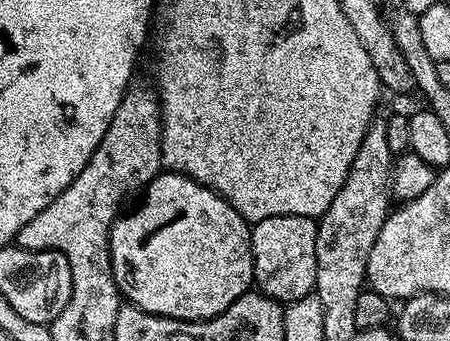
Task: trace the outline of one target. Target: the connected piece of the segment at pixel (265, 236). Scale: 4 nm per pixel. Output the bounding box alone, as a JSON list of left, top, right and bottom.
[252,214,318,302]

